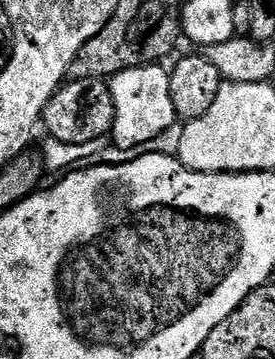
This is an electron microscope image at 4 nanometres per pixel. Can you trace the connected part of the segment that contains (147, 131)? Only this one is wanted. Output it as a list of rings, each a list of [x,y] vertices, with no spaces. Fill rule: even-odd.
[[[163,64],[142,65],[124,69],[111,78],[112,98],[116,108],[116,121],[112,125],[111,138],[124,149],[148,147],[155,137],[160,137],[178,121],[171,91],[171,76]]]

